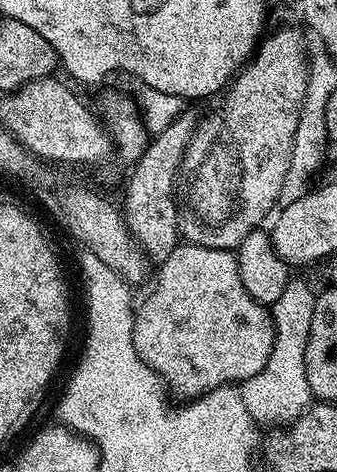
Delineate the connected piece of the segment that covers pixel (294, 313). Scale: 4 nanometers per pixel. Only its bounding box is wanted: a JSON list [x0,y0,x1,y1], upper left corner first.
[238,280,317,428]

